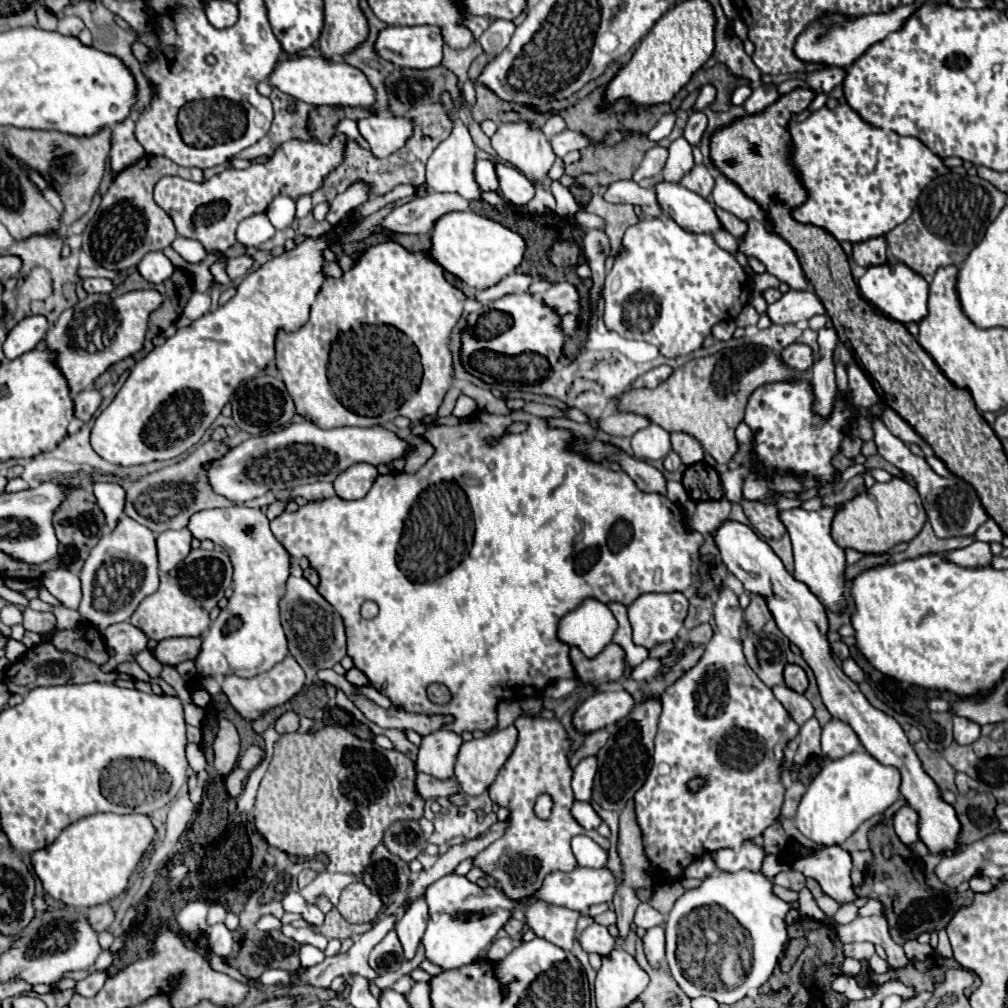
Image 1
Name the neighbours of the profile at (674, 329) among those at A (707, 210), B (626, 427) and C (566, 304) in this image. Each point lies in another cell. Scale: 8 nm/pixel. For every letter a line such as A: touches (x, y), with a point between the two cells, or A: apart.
A: touches (685, 229)
B: apart
C: apart

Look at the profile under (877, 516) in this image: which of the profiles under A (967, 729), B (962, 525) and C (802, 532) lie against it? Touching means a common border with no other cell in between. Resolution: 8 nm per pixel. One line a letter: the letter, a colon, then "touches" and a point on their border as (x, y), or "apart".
A: apart
B: touches (921, 503)
C: touches (831, 532)

